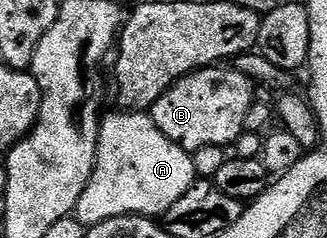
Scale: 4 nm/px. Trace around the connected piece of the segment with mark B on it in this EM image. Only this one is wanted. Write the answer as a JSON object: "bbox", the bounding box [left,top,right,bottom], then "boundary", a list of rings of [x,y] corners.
{"bbox":[149,65,256,152],"boundary":[[[231,65],[203,67],[182,75],[149,109],[151,120],[181,149],[195,152],[206,147],[230,148],[245,134],[245,117],[256,102],[256,84]]]}

